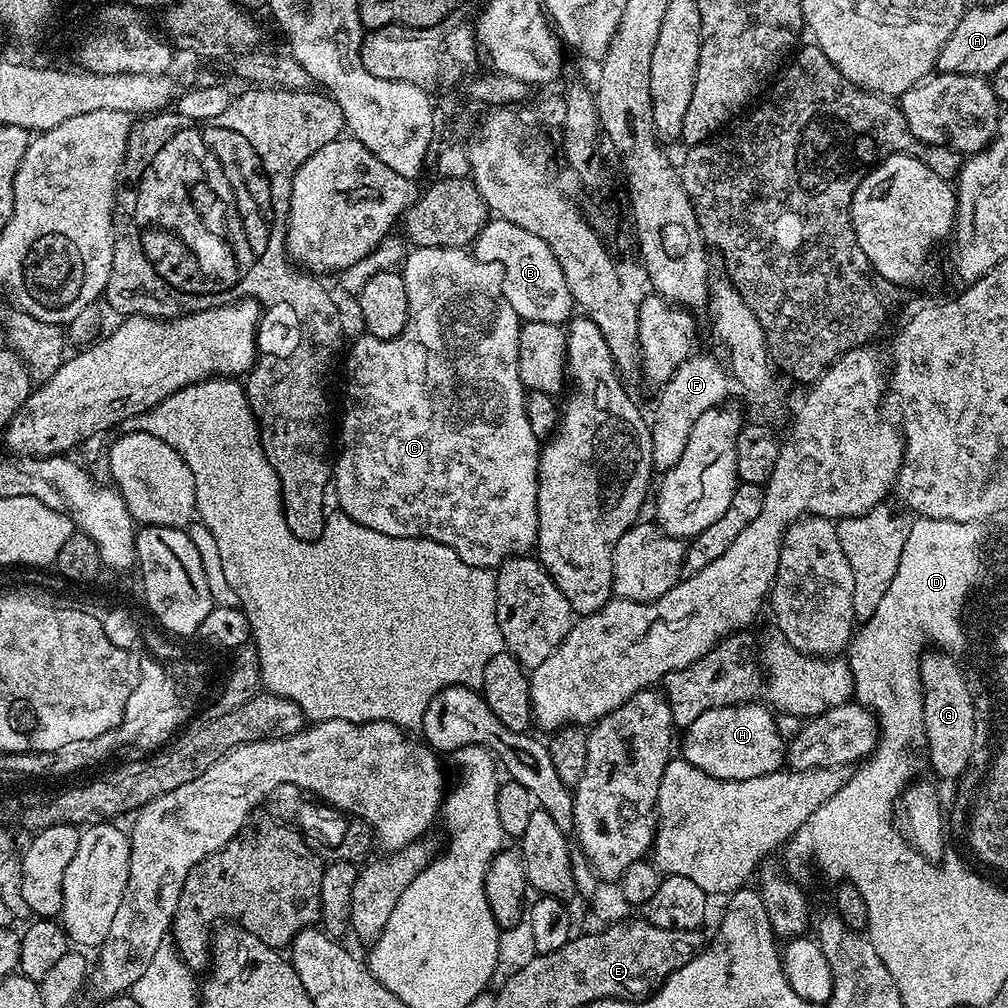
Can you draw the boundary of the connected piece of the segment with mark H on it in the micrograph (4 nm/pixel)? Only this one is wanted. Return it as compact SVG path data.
M756 703L716 707L700 714L683 731L682 758L719 780L742 781L779 771L786 760L786 742L774 724L772 712Z

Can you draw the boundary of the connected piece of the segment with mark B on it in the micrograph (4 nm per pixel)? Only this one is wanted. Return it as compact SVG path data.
M492 218L476 235L474 255L481 264L497 264L504 271L500 288L498 284L499 295L519 314L521 321L563 325L573 315L574 301L558 258L554 258L550 246L546 246L538 234L530 234L530 230L514 226L514 222Z

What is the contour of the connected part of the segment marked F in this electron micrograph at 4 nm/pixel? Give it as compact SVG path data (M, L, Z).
M689 355L679 364L672 377L659 389L660 397L656 400L656 409L650 415L650 431L652 434L652 462L657 469L672 468L682 450L686 447L691 427L698 421L704 411L717 407L728 388L729 377L716 365L712 356Z

